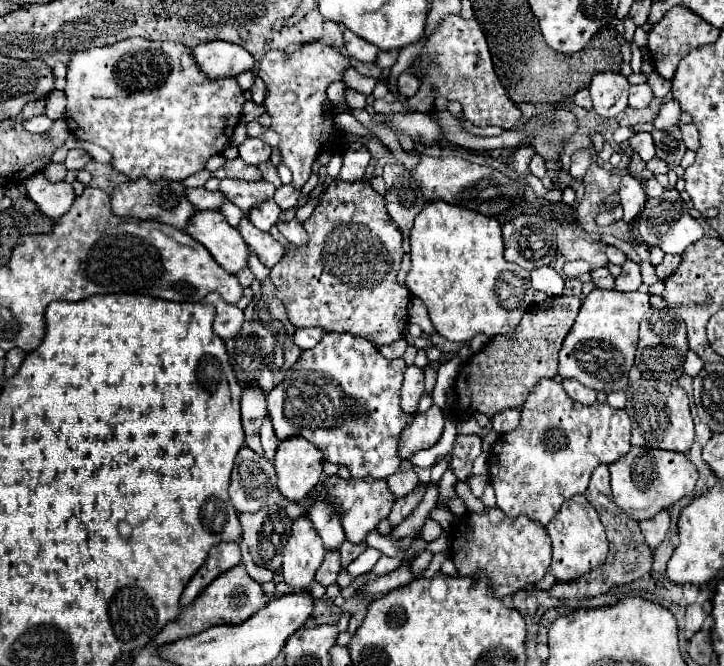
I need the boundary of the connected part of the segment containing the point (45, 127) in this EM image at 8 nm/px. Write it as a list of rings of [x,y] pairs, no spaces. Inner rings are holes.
[[[39,115],[23,121],[23,129],[29,133],[45,133],[51,129],[51,125],[53,125],[53,119],[49,119],[47,115]]]

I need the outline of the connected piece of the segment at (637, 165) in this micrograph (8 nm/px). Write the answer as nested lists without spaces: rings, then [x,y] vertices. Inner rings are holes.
[[[633,153],[633,155],[631,155],[631,161],[629,161],[627,171],[629,171],[633,177],[637,177],[639,181],[647,181],[649,177],[653,177],[653,175],[645,169],[645,163],[637,157],[637,153]]]

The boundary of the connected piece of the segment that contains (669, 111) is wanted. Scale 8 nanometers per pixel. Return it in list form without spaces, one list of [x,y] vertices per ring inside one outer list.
[[[669,99],[669,101],[661,103],[659,115],[657,115],[657,119],[653,121],[653,125],[655,125],[657,129],[671,129],[673,125],[677,125],[679,115],[681,115],[681,107],[677,105],[677,101]]]

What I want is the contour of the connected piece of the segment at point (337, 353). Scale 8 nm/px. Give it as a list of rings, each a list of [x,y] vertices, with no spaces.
[[[327,333],[317,347],[301,353],[293,369],[285,373],[285,381],[273,387],[267,395],[269,417],[277,439],[285,441],[289,437],[303,437],[323,453],[325,461],[345,465],[353,477],[387,479],[401,463],[397,455],[401,431],[413,421],[413,415],[403,413],[399,407],[399,391],[405,367],[407,365],[403,359],[385,359],[379,349],[369,345],[369,341],[363,337],[349,333]]]

